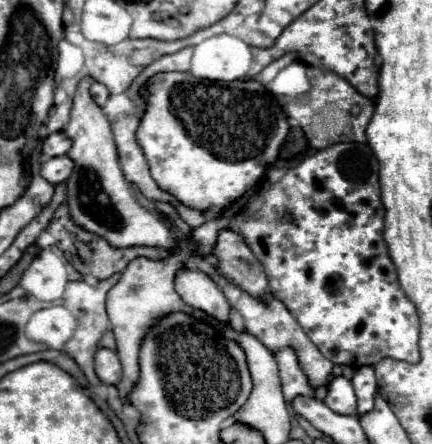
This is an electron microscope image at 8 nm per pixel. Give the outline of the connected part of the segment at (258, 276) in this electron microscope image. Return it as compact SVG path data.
M221 230L213 248L217 258L217 272L231 284L249 292L253 298L267 294L267 276L255 254L243 244L243 238L233 230Z

